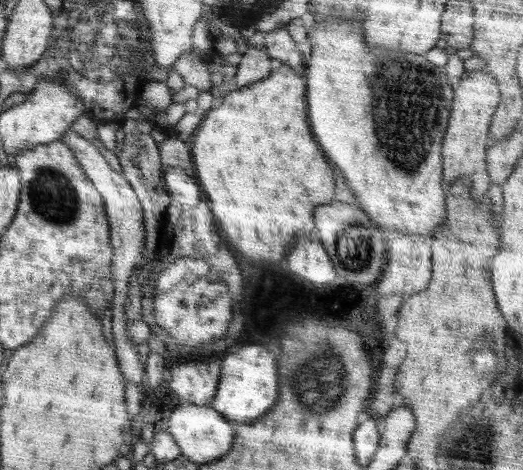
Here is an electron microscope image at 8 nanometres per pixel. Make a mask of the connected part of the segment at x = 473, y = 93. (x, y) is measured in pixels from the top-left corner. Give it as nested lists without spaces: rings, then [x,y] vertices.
[[[478,70],[476,72],[465,72],[463,80],[455,84],[453,106],[448,120],[448,127],[442,142],[443,148],[443,179],[442,186],[451,186],[453,181],[459,178],[469,177],[473,188],[471,196],[475,200],[481,200],[487,188],[493,184],[487,173],[486,152],[490,145],[489,127],[492,116],[499,106],[500,90],[498,82],[490,72]]]

